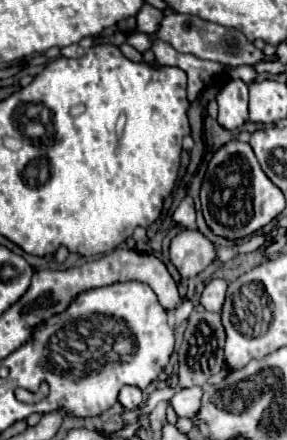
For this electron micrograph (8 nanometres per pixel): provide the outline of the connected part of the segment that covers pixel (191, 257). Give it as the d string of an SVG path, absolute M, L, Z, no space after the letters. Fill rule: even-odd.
M181 230L171 240L169 258L183 278L193 278L213 262L215 248L201 232Z

